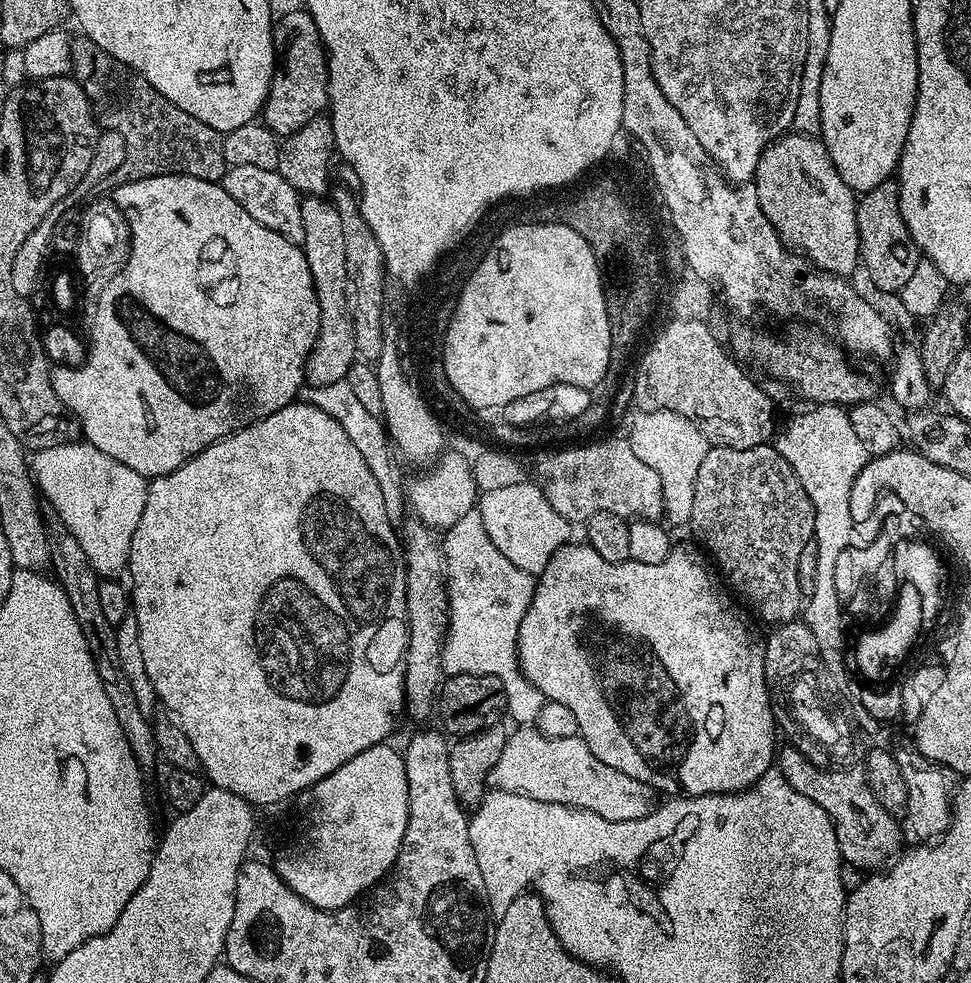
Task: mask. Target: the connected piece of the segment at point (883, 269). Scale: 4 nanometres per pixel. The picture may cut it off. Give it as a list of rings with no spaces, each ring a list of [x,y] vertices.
[[[890,178],[874,186],[874,190],[863,193],[856,201],[856,217],[860,231],[859,263],[868,271],[878,291],[898,294],[922,259],[922,253],[900,213],[899,183]]]

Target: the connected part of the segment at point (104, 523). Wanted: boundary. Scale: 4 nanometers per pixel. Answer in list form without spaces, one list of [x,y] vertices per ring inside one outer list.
[[[57,442],[31,453],[30,467],[39,495],[66,522],[86,555],[112,556],[113,570],[123,573],[128,567],[130,542],[134,542],[138,518],[142,518],[142,506],[146,506],[148,480],[138,470],[114,462],[114,458],[102,454],[93,444],[64,443],[68,442]]]

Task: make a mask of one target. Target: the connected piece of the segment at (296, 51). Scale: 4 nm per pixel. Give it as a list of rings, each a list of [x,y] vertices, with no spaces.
[[[306,10],[288,13],[273,23],[272,45],[276,51],[276,69],[262,109],[262,123],[277,137],[285,138],[329,107],[328,61],[318,28]]]

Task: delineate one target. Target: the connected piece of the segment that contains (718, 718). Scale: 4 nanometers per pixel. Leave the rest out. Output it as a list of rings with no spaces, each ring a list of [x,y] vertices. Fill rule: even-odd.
[[[569,542],[554,550],[546,568],[539,574],[534,596],[522,618],[522,626],[518,626],[516,656],[520,659],[522,675],[544,695],[545,701],[561,703],[575,715],[579,737],[587,742],[598,762],[606,762],[606,766],[614,766],[614,770],[622,770],[622,774],[638,778],[638,782],[650,786],[657,793],[668,792],[664,794],[672,798],[709,796],[742,792],[757,784],[774,764],[778,720],[774,715],[770,690],[766,686],[764,668],[759,664],[757,633],[748,629],[747,622],[732,605],[733,597],[727,591],[719,592],[707,566],[688,552],[672,550],[664,561],[654,565],[629,558],[606,562],[587,542],[576,543]]]

